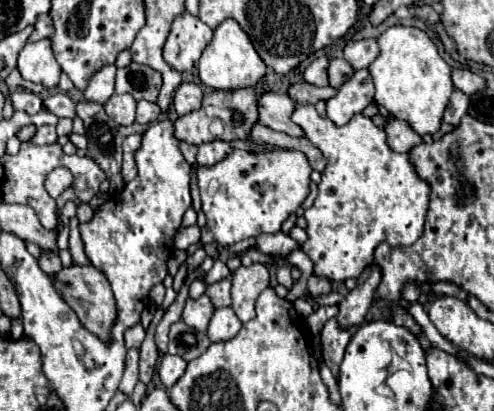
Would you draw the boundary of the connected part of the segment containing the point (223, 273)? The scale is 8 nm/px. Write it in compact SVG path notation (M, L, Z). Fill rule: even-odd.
M216 261L214 267L210 269L208 273L205 274L204 280L207 284L212 284L224 279L230 275L230 269L226 267L226 263L222 261Z

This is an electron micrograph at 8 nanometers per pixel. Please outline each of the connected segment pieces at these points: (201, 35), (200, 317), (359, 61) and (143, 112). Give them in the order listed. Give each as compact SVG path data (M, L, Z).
M182 13L172 23L170 37L164 45L164 61L180 73L190 71L200 59L204 47L212 41L212 29L190 13Z
M202 295L200 299L186 301L184 313L182 313L182 321L188 323L190 327L196 327L198 331L206 331L212 313L214 313L214 307L212 307L210 299L206 295Z
M362 39L344 47L344 59L354 69L366 69L378 57L378 53L380 51L376 45L376 39Z
M138 101L138 109L136 109L136 121L146 125L146 123L152 123L156 121L160 115L160 107L156 103L148 103L148 101Z

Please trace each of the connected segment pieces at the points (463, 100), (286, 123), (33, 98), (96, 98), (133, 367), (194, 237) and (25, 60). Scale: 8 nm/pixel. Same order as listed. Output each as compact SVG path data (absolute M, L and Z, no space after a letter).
M454 89L452 97L448 101L448 107L444 111L444 119L442 121L444 123L450 123L450 125L458 125L466 111L468 111L468 97L462 91Z
M264 91L258 103L258 121L274 131L288 133L292 137L304 137L304 131L292 123L290 115L294 111L294 101L288 95Z
M26 89L14 91L14 93L10 93L10 97L12 97L12 103L14 103L14 109L26 111L28 115L34 115L34 113L38 113L42 109L40 95L36 95L32 91L26 91Z
M108 65L96 71L96 75L90 79L84 91L84 97L88 97L88 101L104 105L114 93L114 75L116 75L116 65Z
M130 349L126 355L126 369L120 381L120 391L130 395L136 383L138 383L138 349Z
M196 225L180 227L178 233L174 235L174 247L176 249L186 249L188 245L198 245L198 243L200 243L200 229Z
M50 39L26 43L18 57L18 71L26 81L40 83L46 89L56 89L62 71L50 49Z

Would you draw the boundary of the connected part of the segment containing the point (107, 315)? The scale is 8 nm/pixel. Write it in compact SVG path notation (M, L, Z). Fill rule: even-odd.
M70 265L70 267L62 267L58 273L50 275L54 289L58 291L58 295L76 311L78 319L82 321L82 325L92 331L94 335L98 335L102 341L110 339L110 327L116 319L116 301L110 289L108 279L104 277L102 271L98 271L94 265Z

